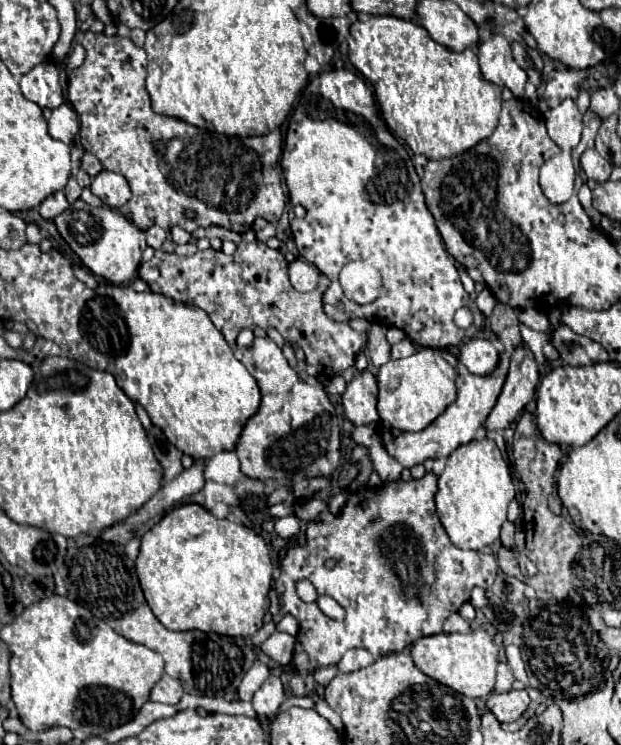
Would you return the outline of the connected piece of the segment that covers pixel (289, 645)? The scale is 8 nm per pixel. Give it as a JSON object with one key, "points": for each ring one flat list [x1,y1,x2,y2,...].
{"points":[[275,631,273,635,269,635,263,643,261,649,267,657,271,657,273,661,277,661,279,665,287,665,293,659,293,649,295,649,295,637]]}

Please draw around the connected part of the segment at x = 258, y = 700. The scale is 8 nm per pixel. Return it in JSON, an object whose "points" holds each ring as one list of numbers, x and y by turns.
{"points":[[269,675,263,685,255,691,251,703,253,703,253,709,257,711,257,715,265,715,265,717,271,717,279,711,281,703,285,701,283,697,283,685,279,681,279,677,273,677]]}

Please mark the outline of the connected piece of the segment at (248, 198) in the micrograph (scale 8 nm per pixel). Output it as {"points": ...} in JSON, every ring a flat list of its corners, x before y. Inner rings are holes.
{"points":[[87,31,83,35,83,47,85,47,85,61,83,65,79,65,77,69,73,69,71,73,71,79,69,79,69,101,75,109,75,113,79,115,79,135,81,135,81,143,83,147,93,153,99,163,103,165,103,169,109,169,109,171,115,171,119,175,123,175,131,187,131,193,133,197,127,201,127,205,123,207,123,211,129,215,129,219,139,225,139,229,149,229,153,225,169,231,171,227,181,227,185,229,187,233,191,233,193,229,197,227,209,227,209,225,219,225,219,227,225,227,225,229,231,229,231,231,237,231,237,233,245,233,247,229,251,229,253,221,257,217,265,217,267,221,277,221,283,213,283,207,285,207,285,201,283,201,283,189,281,189,281,183,279,183,279,177,277,177,277,159,279,159,279,153,281,153,281,133,275,129,267,135,261,135,261,137,229,137,229,135,221,135,221,133,215,133,215,131,207,131,207,129,195,129,191,131,191,125,187,125,185,121,181,119,173,119,173,117,163,117,159,115,153,105,151,105,151,99,149,99,149,93,145,89,145,63,147,63,147,57,145,57,145,51,137,45,133,45,131,39,127,37,119,37,119,35,105,35,105,33,93,33,93,31],[185,211,193,211,195,213,195,219,187,219,183,213]]}

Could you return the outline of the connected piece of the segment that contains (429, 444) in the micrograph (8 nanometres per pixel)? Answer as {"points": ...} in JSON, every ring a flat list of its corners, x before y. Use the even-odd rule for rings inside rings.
{"points":[[499,335,503,339,505,345,505,353,501,355,501,361,497,365,497,369,493,371,493,375,471,375,471,373,461,373,457,377,457,401,451,403,445,413,441,417,437,417,427,429,419,431,419,433,399,433,395,435,393,443,395,443,395,451,393,457,403,465,403,467,413,467,417,463,423,463,427,459,439,459,439,457,449,457,459,445,473,441,477,429,483,425,487,413,491,411,491,407,497,401,497,395,501,393,503,387,503,379,507,375,507,363,509,363,509,355,513,353,515,345,507,339,507,335]]}

